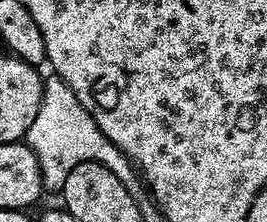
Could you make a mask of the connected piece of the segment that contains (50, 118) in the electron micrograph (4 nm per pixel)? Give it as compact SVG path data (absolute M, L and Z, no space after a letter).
M50 75L42 83L42 102L40 111L36 111L36 119L32 119L32 127L28 127L24 143L36 155L36 163L40 163L40 175L42 176L43 190L61 191L64 187L64 179L72 175L72 167L76 167L85 161L95 161L120 179L128 195L136 199L136 203L145 206L148 201L148 193L144 188L144 182L135 166L122 154L113 143L100 131L96 119L92 119L90 112L76 99L72 87L64 83L57 75Z

